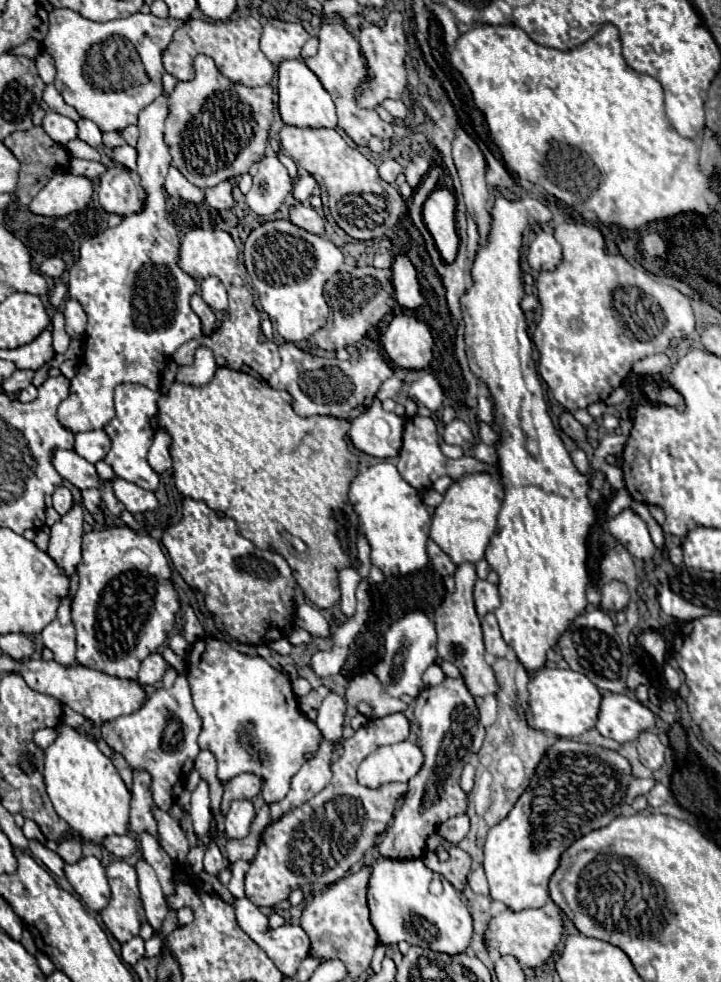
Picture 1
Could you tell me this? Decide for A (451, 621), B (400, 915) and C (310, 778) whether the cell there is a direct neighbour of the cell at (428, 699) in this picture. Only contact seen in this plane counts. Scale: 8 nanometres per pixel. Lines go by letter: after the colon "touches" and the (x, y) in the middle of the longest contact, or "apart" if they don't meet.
A: touches (466, 686)
B: touches (398, 858)
C: apart

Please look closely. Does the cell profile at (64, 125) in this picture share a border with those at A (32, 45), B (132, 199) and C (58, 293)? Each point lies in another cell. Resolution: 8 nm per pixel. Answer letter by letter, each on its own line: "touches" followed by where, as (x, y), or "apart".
A: apart
B: apart
C: apart

